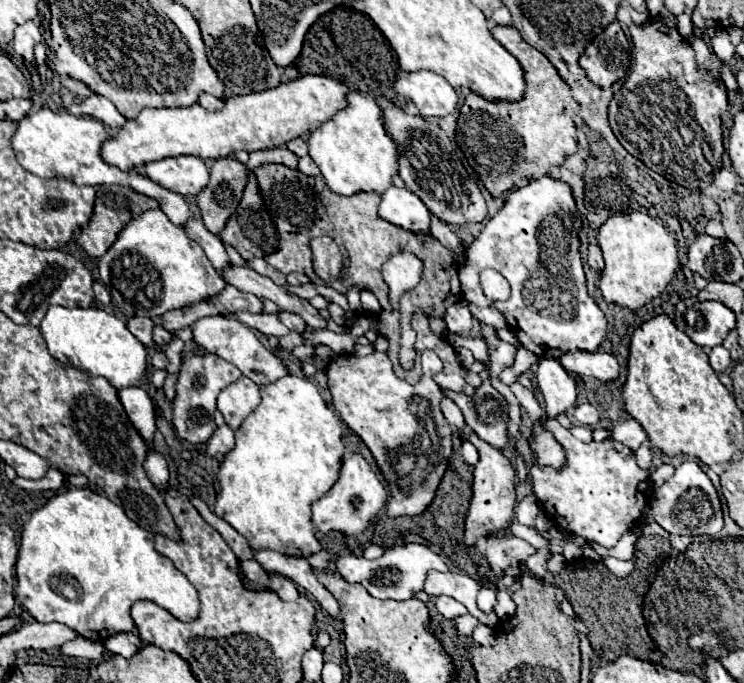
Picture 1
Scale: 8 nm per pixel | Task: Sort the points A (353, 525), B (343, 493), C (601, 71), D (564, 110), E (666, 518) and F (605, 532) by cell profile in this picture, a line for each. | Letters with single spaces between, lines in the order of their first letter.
A B
C
D
E
F

